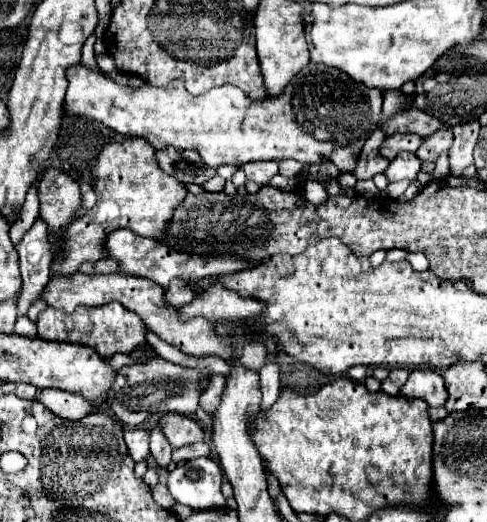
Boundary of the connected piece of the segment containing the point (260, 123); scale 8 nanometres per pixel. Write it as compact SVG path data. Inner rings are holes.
M82 63L66 69L68 91L64 101L64 115L94 119L120 135L144 137L156 149L176 147L176 149L194 149L210 165L218 167L224 163L242 165L248 161L282 161L294 159L306 165L320 161L332 161L340 167L342 173L352 173L358 161L358 153L366 139L376 131L382 119L382 93L368 89L360 83L354 83L346 73L338 69L326 69L322 65L308 63L286 87L286 91L274 99L252 101L238 87L222 85L214 87L202 95L192 95L186 91L182 79L170 81L166 87L150 87L144 83L138 89L114 83L100 71L94 71Z

